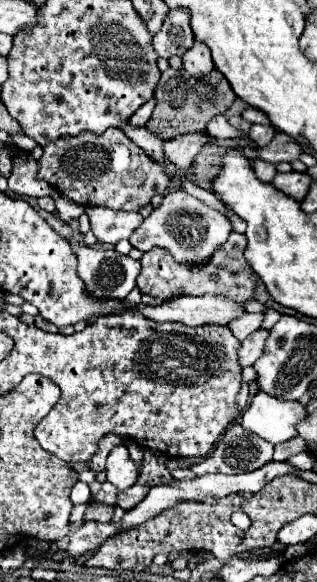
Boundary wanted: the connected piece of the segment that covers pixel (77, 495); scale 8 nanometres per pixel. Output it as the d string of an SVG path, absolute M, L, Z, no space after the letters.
M76 482L76 484L72 486L70 500L72 500L74 504L86 504L86 502L88 502L88 498L90 498L88 484L84 484L84 482Z

